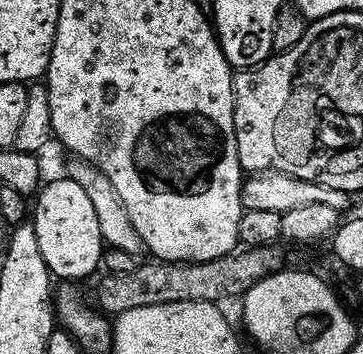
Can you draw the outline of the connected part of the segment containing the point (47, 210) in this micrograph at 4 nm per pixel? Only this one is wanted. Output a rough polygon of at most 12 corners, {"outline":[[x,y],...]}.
{"outline":[[60,176],[33,202],[59,280],[87,278],[105,243],[85,188]]}

